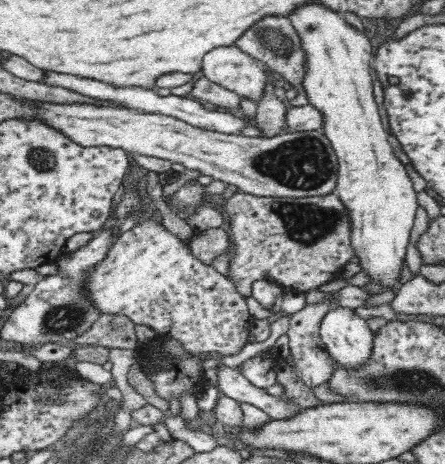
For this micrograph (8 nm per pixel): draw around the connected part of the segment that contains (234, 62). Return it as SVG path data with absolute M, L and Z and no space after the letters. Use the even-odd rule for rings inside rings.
M236 45L207 51L201 65L203 75L223 88L256 102L263 98L267 74L255 58Z

